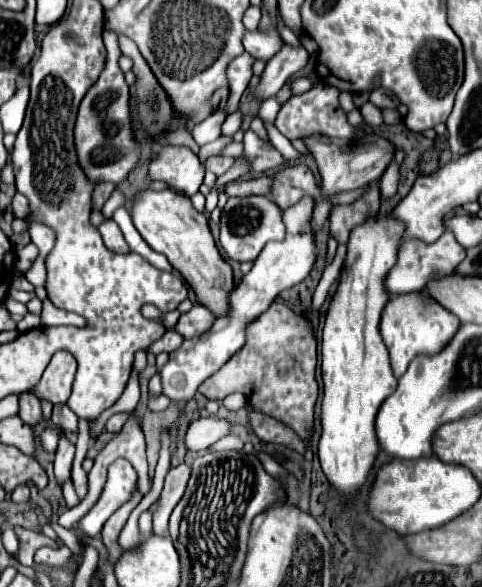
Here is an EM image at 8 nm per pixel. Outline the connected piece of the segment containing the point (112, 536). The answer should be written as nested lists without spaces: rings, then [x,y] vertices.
[[[135,487],[131,499],[129,499],[127,503],[123,503],[123,507],[119,507],[119,509],[115,511],[115,515],[111,515],[111,517],[107,519],[107,523],[105,523],[103,531],[101,531],[101,539],[103,539],[103,543],[105,543],[107,549],[109,549],[111,563],[115,563],[115,561],[119,559],[119,555],[121,555],[121,547],[117,545],[117,537],[119,537],[121,529],[125,527],[125,521],[127,521],[127,517],[131,515],[131,511],[139,505],[141,497],[143,497],[143,495],[141,495],[139,489]]]

